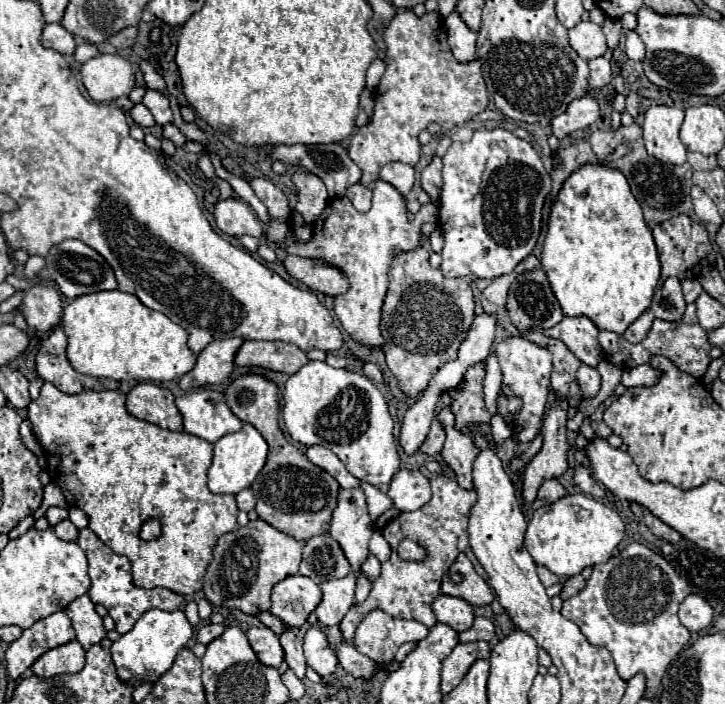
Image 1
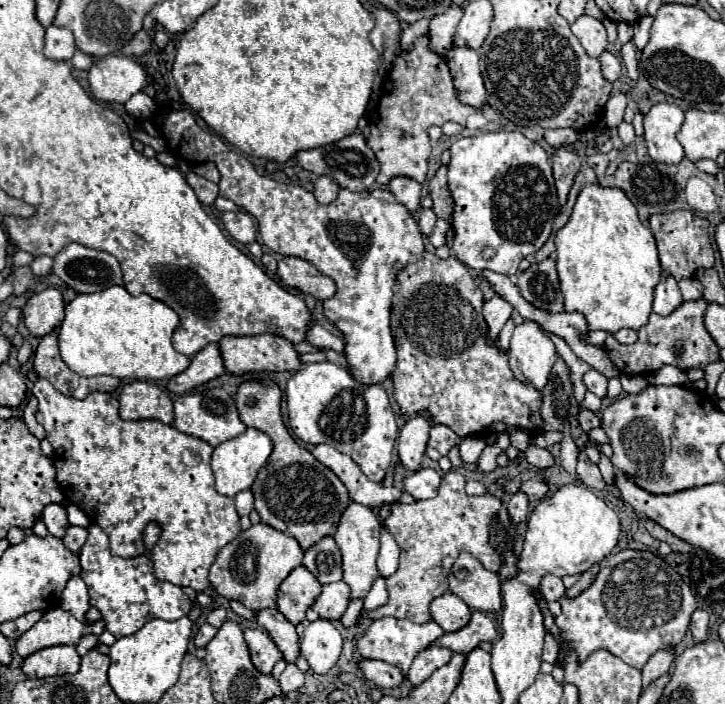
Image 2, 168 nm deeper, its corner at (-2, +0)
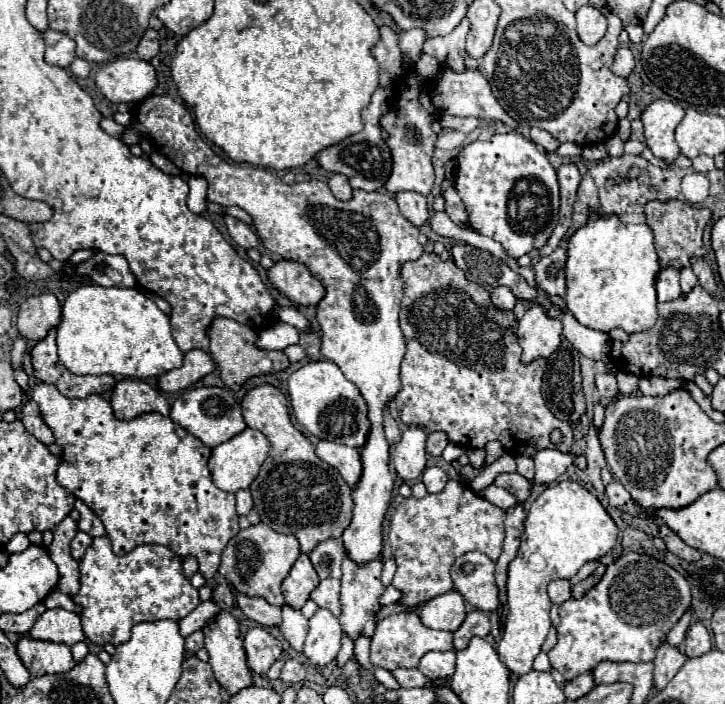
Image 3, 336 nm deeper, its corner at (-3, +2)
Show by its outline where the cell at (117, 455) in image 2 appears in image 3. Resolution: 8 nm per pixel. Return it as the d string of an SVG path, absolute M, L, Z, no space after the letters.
M38 381L32 387L32 399L38 403L42 419L52 429L56 443L62 447L62 463L56 473L58 483L100 517L106 535L112 541L112 551L124 555L138 545L158 543L172 549L180 559L196 557L198 573L210 581L218 571L220 553L240 531L234 495L220 491L212 483L212 473L208 469L210 449L192 433L172 423L170 417L160 413L144 413L130 421L120 421L114 417L110 401L102 395L68 399L60 395L54 385Z

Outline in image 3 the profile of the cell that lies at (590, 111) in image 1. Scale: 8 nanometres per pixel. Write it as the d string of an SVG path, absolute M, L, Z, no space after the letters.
M532 129L530 131L530 139L536 143L536 145L540 145L544 151L548 151L548 153L554 153L558 147L560 147L560 141L556 141L548 131L544 131L544 129Z

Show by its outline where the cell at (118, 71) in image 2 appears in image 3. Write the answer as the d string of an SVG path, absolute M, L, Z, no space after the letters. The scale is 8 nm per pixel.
M128 57L102 65L94 81L110 103L140 103L154 91L156 71L148 61Z

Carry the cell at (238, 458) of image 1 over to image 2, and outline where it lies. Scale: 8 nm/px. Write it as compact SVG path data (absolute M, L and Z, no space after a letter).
M247 429L245 433L237 435L233 439L227 439L219 447L215 447L213 457L211 457L211 467L215 473L217 493L227 495L227 497L235 497L239 491L249 489L253 485L253 481L257 479L257 471L263 467L263 463L271 455L271 449L273 449L271 439L259 429Z

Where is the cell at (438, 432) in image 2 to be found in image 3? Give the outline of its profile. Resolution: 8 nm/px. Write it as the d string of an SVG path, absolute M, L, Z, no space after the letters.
M434 431L434 433L428 433L428 441L426 441L426 451L430 453L430 455L442 455L442 451L444 451L444 447L448 445L448 437L446 437L446 433L442 433L442 431Z

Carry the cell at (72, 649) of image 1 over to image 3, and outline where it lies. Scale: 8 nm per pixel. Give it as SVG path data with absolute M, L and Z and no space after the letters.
M22 637L16 645L18 655L32 677L48 675L48 673L66 673L74 669L76 661L70 653L68 645L52 643L52 641L36 641L30 637Z

